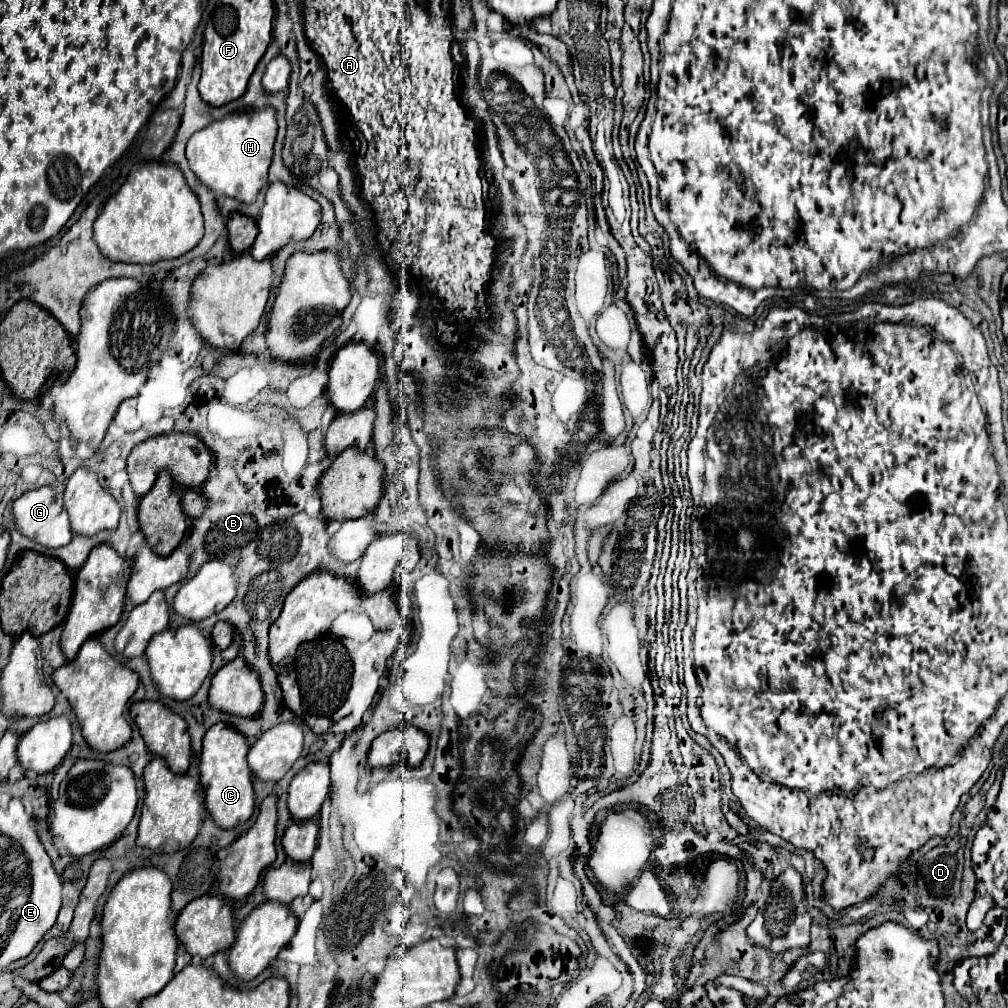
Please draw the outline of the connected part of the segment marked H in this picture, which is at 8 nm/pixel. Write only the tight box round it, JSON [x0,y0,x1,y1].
[187,106,277,204]

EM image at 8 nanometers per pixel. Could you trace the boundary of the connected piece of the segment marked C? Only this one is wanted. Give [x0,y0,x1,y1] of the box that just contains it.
[201,722,255,828]

